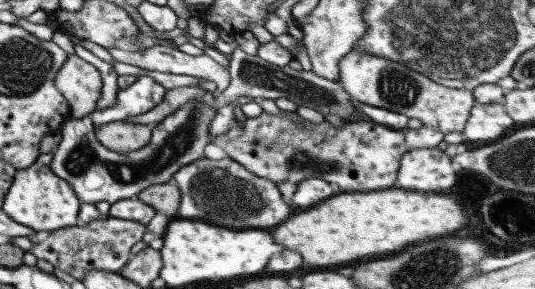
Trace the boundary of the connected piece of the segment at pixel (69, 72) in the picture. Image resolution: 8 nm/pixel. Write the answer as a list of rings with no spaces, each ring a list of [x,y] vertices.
[[[68,55],[67,62],[57,71],[54,86],[67,99],[71,118],[85,118],[96,110],[97,101],[101,98],[102,76],[100,70],[82,57]]]

